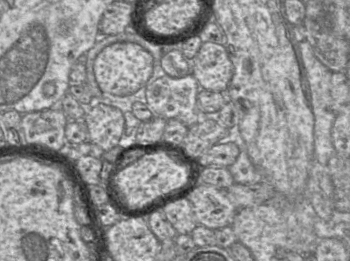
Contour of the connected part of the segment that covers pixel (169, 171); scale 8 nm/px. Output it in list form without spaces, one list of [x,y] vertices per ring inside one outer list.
[[[156,152],[143,156],[121,170],[116,177],[116,184],[130,208],[145,209],[157,205],[180,191],[191,188],[194,179],[194,174],[185,166],[178,164],[164,152]]]

